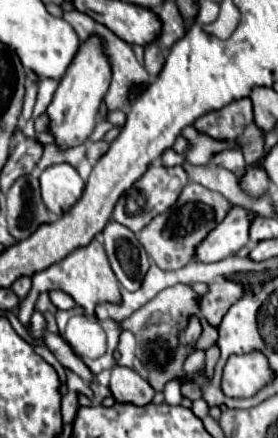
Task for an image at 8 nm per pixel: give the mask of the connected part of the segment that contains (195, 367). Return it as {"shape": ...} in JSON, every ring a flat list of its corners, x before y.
{"shape":[[193,350,187,356,183,368,185,368,185,372,199,372,203,368,203,364,205,364,205,352,203,350]]}

